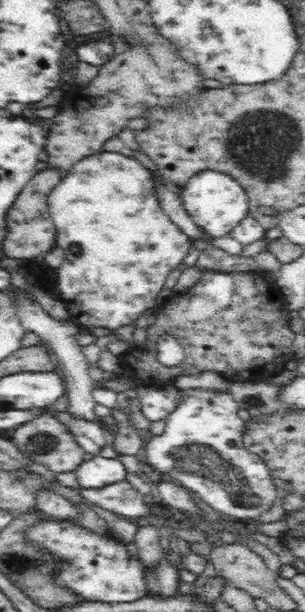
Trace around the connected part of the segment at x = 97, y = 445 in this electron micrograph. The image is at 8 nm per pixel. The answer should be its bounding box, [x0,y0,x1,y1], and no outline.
[52,412,110,456]

